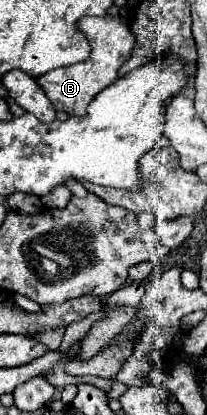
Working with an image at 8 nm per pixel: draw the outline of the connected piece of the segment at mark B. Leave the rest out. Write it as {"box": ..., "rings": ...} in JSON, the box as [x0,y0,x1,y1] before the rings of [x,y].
{"box":[37,16,135,116],"rings":[[[113,16],[81,18],[81,30],[85,32],[85,36],[91,44],[91,56],[85,62],[77,62],[77,64],[65,66],[65,68],[55,68],[37,78],[37,84],[45,90],[47,98],[53,102],[55,110],[59,110],[59,112],[63,110],[63,112],[75,114],[75,116],[85,116],[91,100],[119,78],[117,70],[129,60],[131,50],[135,46],[135,36],[133,36],[129,24],[121,18],[113,18]]]}

